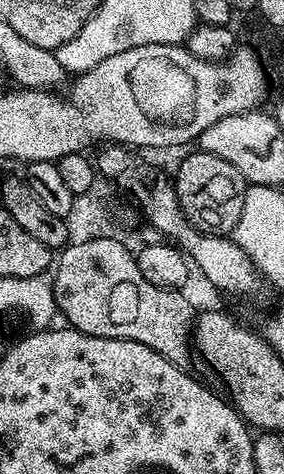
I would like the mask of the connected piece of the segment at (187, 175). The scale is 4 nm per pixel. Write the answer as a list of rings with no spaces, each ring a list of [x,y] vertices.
[[[194,149],[191,155],[182,159],[178,172],[172,175],[174,192],[180,201],[180,209],[184,209],[184,217],[197,231],[204,235],[229,236],[234,230],[236,221],[240,221],[240,213],[244,210],[246,196],[246,178],[228,161],[216,157],[201,149]]]

